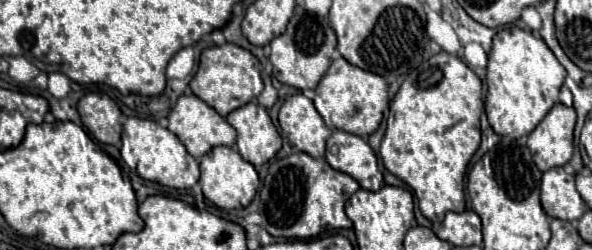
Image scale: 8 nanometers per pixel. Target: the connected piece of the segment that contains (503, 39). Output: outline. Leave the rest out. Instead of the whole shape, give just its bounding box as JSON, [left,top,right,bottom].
[486,27,566,139]

